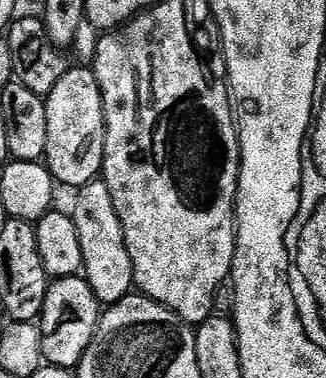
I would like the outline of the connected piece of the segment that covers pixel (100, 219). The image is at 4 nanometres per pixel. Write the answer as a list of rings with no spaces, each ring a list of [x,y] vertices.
[[[94,178],[76,189],[77,201],[71,207],[71,215],[77,234],[79,246],[83,252],[83,276],[89,281],[93,295],[102,305],[118,304],[124,296],[130,295],[133,283],[133,260],[125,249],[125,239],[121,223],[115,214],[111,194],[104,179]]]

